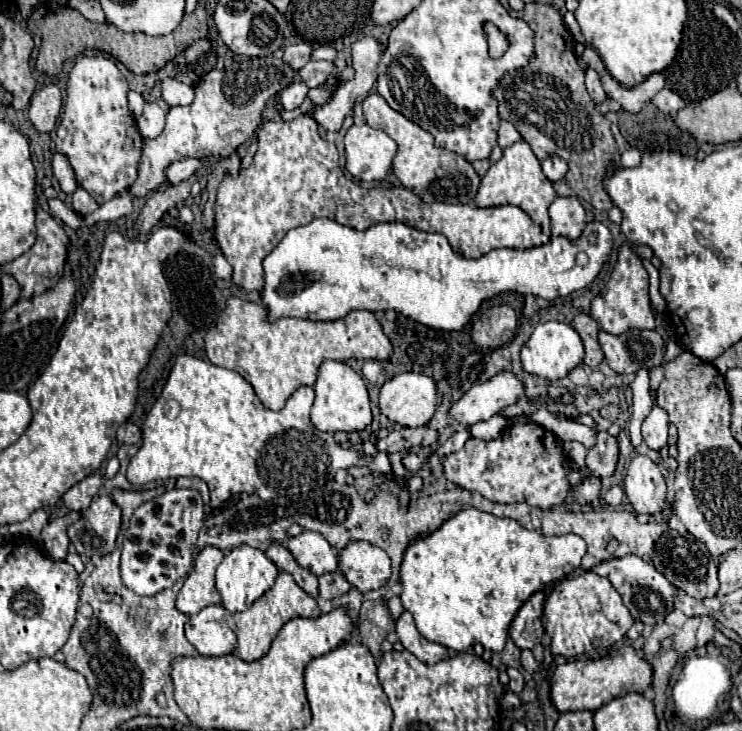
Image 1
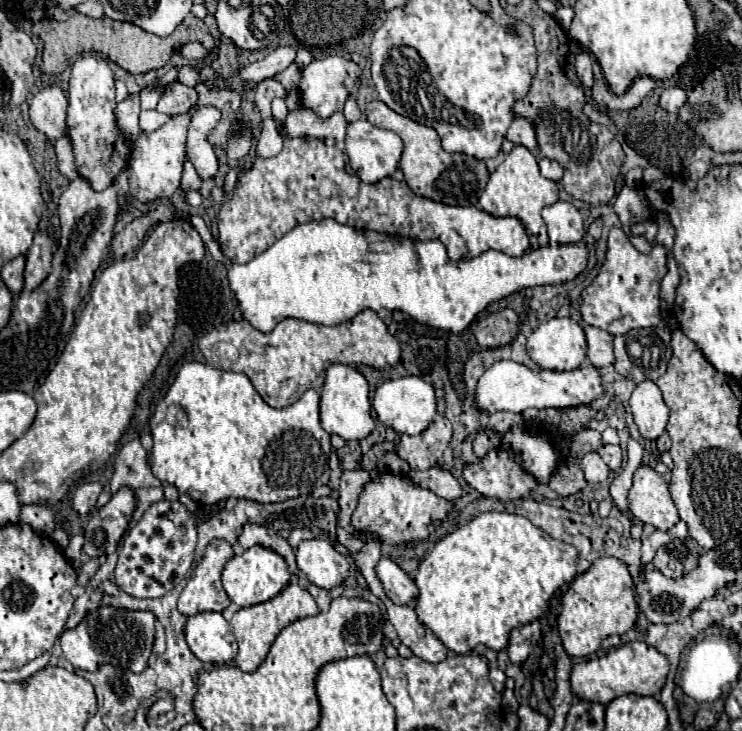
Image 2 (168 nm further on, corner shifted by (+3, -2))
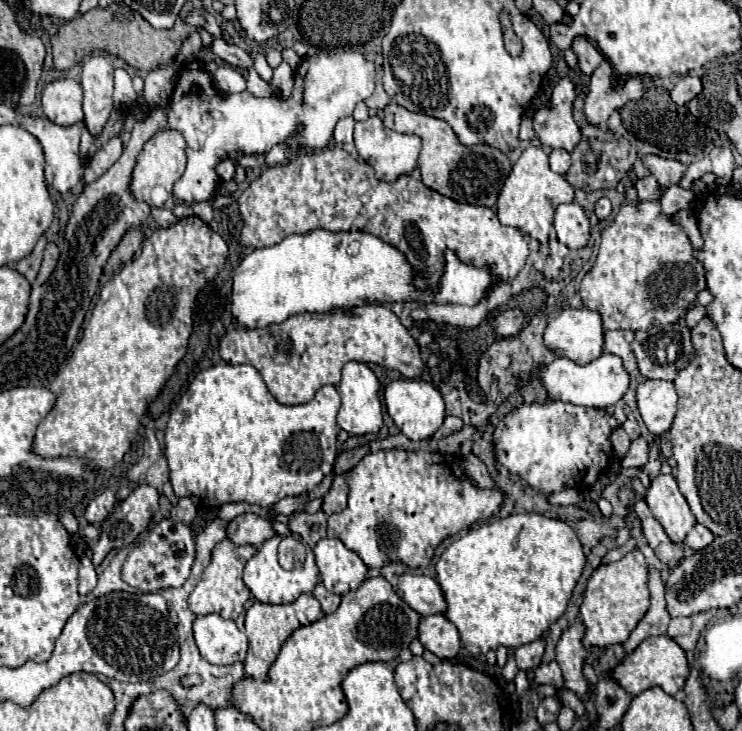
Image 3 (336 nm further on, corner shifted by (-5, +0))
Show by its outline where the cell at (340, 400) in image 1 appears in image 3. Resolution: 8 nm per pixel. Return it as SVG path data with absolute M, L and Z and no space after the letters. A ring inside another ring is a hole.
M348 361L342 369L342 381L338 385L342 407L338 411L338 425L350 435L378 433L382 427L382 403L380 403L380 383L374 371L358 361Z

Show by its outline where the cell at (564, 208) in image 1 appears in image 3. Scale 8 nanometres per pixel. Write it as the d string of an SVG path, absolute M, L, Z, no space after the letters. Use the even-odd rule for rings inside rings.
M578 203L556 207L554 227L558 241L568 249L582 249L590 239L590 221Z

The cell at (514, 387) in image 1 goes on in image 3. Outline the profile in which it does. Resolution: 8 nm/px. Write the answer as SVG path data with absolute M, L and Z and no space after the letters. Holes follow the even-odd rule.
M602 353L598 359L586 365L578 365L566 357L558 357L546 369L542 369L538 377L542 379L542 385L552 399L570 401L574 405L586 405L586 407L602 407L602 409L620 401L628 393L630 385L630 375L624 369L622 359L612 353Z

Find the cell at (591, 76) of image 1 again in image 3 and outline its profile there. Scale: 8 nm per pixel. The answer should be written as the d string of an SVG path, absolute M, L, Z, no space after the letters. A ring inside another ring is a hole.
M578 35L574 37L572 41L572 51L576 53L578 57L578 67L586 73L586 75L592 75L592 71L604 61L604 55L588 41L586 35Z

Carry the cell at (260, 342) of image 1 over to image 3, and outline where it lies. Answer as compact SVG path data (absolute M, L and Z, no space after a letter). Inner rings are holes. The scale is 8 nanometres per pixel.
M384 305L302 313L264 329L234 329L220 339L220 357L230 365L248 363L256 367L270 393L282 405L308 403L320 387L338 385L342 365L348 361L378 363L386 369L400 371L408 379L418 379L424 371L418 343L394 311Z

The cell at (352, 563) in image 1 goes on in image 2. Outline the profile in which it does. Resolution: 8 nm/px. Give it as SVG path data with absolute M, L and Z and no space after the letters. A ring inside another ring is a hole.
M382 557L376 567L376 577L380 579L384 593L388 599L392 599L396 605L412 603L416 597L416 585L414 581L388 557Z

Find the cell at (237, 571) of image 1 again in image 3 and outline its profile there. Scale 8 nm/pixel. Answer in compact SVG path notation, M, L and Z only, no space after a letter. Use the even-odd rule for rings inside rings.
M274 535L272 539L268 539L260 549L258 553L246 563L244 567L244 583L248 585L248 589L252 591L254 599L260 601L260 603L292 603L296 601L302 593L312 593L314 587L318 585L318 567L314 563L314 553L312 549L308 547L308 555L306 555L306 561L302 565L302 569L292 569L292 571L286 571L278 565L278 559L276 559L276 547L280 543L280 535Z

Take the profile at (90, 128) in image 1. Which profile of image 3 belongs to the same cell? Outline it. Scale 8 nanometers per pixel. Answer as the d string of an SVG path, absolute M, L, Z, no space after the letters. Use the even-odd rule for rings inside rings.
M90 55L84 59L82 89L84 89L84 123L92 135L102 133L114 103L114 67L102 55Z

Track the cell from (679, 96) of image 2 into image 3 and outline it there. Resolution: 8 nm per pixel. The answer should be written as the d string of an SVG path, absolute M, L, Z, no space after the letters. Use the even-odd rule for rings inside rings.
M684 77L672 91L670 97L676 105L688 103L692 97L696 97L702 91L702 79L700 77Z

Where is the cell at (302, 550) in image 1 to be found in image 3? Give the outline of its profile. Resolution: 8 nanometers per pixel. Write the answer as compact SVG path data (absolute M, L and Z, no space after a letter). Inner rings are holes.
M320 539L314 547L314 555L320 569L320 581L330 593L344 595L358 589L366 579L366 563L340 539Z

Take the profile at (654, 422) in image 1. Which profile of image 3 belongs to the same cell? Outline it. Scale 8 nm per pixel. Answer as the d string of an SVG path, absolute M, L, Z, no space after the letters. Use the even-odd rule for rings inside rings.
M644 381L638 385L636 391L638 409L640 415L654 435L662 435L670 429L674 415L676 415L676 403L678 395L672 381Z

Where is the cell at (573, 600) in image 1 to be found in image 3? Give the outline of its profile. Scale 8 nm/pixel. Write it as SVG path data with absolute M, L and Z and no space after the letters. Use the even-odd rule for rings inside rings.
M638 549L630 551L616 563L600 565L588 579L584 601L580 605L580 615L586 625L584 645L610 647L616 643L624 643L632 629L638 625L638 621L646 615L648 607L650 607L648 563Z

